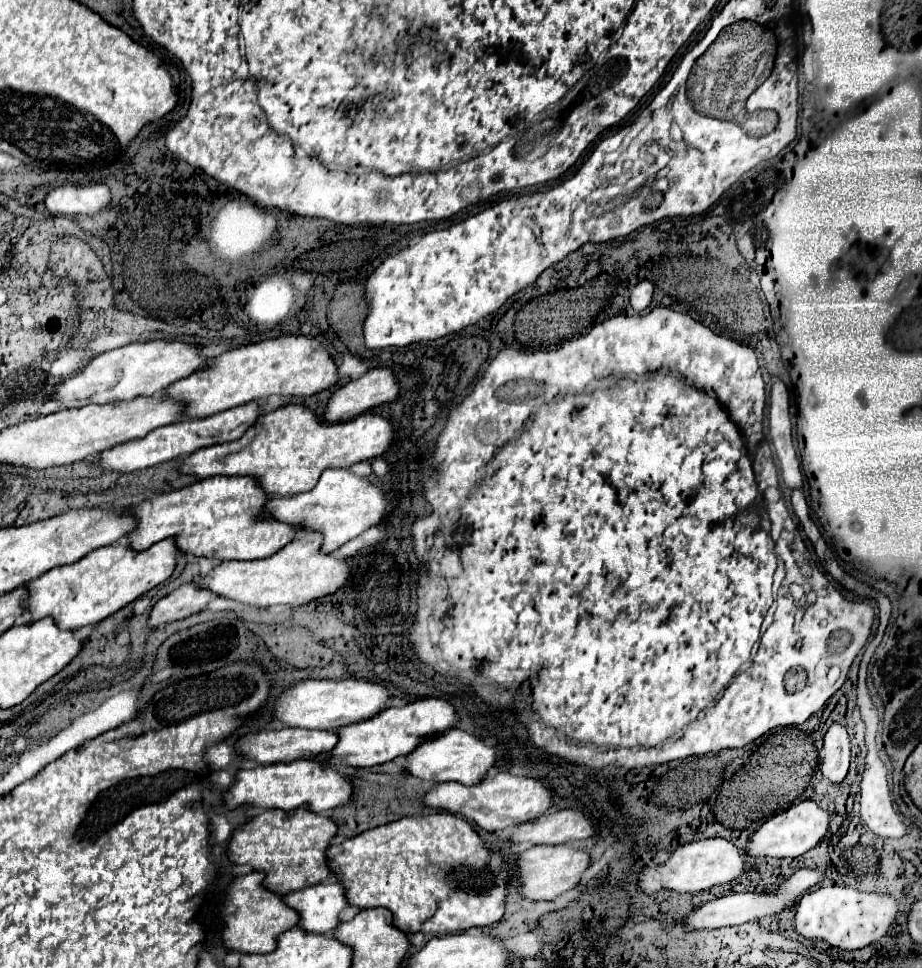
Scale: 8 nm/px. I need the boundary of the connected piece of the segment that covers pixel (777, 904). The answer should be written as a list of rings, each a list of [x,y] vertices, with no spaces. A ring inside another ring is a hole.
[[[802,867],[774,891],[736,893],[736,895],[714,899],[710,903],[706,903],[704,907],[700,907],[694,915],[684,919],[682,923],[686,927],[692,927],[692,929],[704,929],[704,927],[706,929],[718,929],[718,927],[728,927],[728,925],[742,925],[742,923],[748,923],[748,921],[754,921],[754,919],[762,919],[762,917],[772,917],[772,915],[778,915],[778,913],[790,909],[794,905],[794,901],[798,901],[806,891],[812,891],[824,879],[826,879],[826,873],[822,869]]]

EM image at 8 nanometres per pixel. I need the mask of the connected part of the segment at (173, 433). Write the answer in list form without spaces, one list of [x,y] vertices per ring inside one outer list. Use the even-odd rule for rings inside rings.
[[[250,401],[250,403],[244,403],[240,407],[232,407],[232,409],[226,409],[222,413],[216,413],[216,415],[210,415],[210,417],[204,417],[204,419],[182,419],[178,423],[172,423],[172,425],[166,425],[166,427],[158,427],[156,431],[150,431],[150,435],[142,437],[142,439],[136,439],[136,441],[130,441],[130,443],[122,443],[118,447],[112,447],[110,451],[104,451],[100,455],[100,463],[104,469],[110,469],[110,471],[120,471],[120,473],[132,473],[132,471],[138,471],[138,469],[146,469],[146,467],[152,467],[152,465],[158,465],[158,463],[166,463],[166,461],[172,461],[176,457],[184,457],[184,455],[190,455],[202,447],[212,447],[212,445],[218,445],[218,443],[230,443],[234,439],[240,439],[244,431],[248,431],[260,417],[260,401]]]

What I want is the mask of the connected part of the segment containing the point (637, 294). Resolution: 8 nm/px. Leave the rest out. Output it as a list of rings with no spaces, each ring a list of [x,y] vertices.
[[[644,279],[644,281],[640,281],[632,289],[632,293],[630,293],[630,305],[634,307],[634,311],[642,313],[642,311],[646,311],[650,307],[652,297],[654,297],[654,283],[648,281],[648,279]]]

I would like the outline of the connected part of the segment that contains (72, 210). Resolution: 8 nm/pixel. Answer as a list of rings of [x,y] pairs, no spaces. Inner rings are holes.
[[[106,185],[58,187],[48,193],[46,207],[50,213],[64,215],[96,215],[110,205],[110,189]]]

